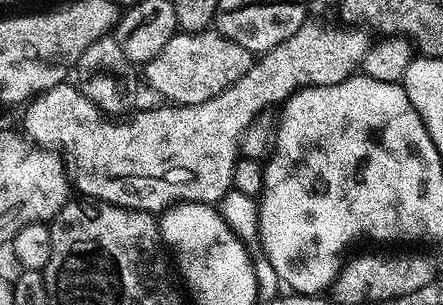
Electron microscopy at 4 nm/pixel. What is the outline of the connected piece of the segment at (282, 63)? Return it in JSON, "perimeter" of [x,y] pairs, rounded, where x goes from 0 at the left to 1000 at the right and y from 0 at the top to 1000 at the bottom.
{"perimeter":[[[688,72],[673,98],[664,98],[664,111],[655,111],[655,125],[646,125],[646,138],[628,138],[628,151],[619,151],[605,170],[585,174],[585,180],[571,193],[564,230],[555,230],[555,243],[546,243],[546,256],[537,256],[537,269],[528,269],[528,282],[501,295],[501,308],[492,308],[465,334],[447,334],[445,341],[361,348],[370,354],[334,354],[327,367],[300,364],[287,387],[255,387],[251,377],[230,367],[219,341],[203,334],[203,321],[187,315],[185,305],[181,305],[178,285],[165,282],[153,269],[133,275],[113,295],[93,302],[88,315],[79,318],[79,325],[52,357],[52,364],[56,361],[54,426],[50,426],[52,443],[61,449],[74,475],[102,492],[115,492],[131,505],[135,525],[142,528],[142,548],[153,574],[160,613],[169,620],[169,626],[174,616],[174,623],[181,626],[174,633],[178,633],[183,646],[205,649],[219,662],[239,669],[260,669],[264,679],[278,679],[309,695],[341,695],[345,702],[368,698],[372,685],[406,669],[494,672],[497,652],[501,652],[512,630],[526,626],[524,574],[528,570],[528,544],[535,525],[544,521],[546,511],[542,459],[564,407],[573,400],[578,380],[598,361],[612,357],[616,348],[639,344],[643,331],[657,325],[657,318],[677,302],[679,292],[716,289],[718,282],[754,282],[781,256],[806,246],[817,190],[826,177],[835,141],[833,108],[822,98],[810,98],[799,85],[765,89],[767,92],[729,92],[722,79]]]}

